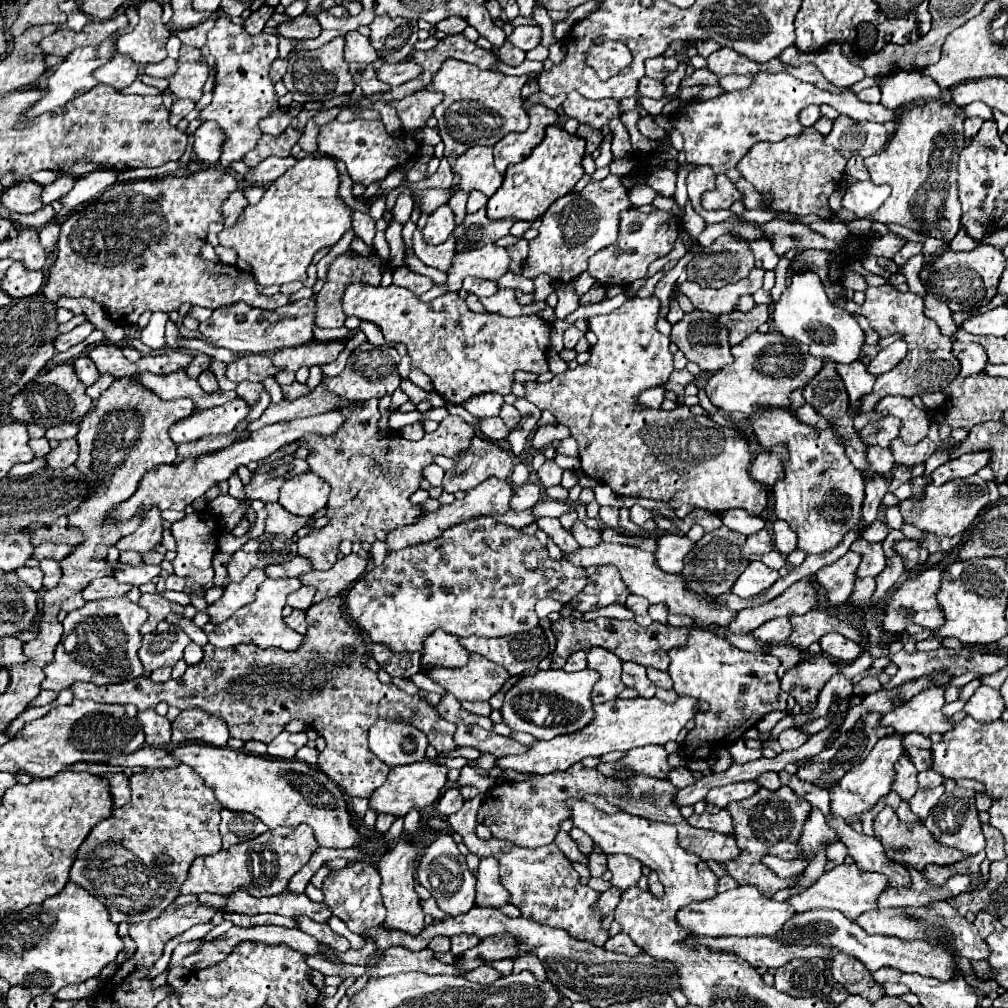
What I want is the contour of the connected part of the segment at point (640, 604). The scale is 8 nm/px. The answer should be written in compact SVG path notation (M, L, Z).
M630 594L625 601L625 605L635 613L635 615L647 615L647 607L649 603L643 599L643 597L637 597L637 595Z

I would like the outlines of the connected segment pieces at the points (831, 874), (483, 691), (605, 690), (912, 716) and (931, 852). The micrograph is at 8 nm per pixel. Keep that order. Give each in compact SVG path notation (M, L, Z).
M855 863L853 865L837 865L835 869L823 873L815 885L811 885L805 893L791 897L787 903L797 911L811 911L811 909L837 909L845 913L851 921L855 921L861 913L875 909L879 895L889 887L889 879L883 873L869 873L861 871Z
M471 655L469 663L465 667L461 667L461 669L435 667L433 671L429 671L429 677L435 683L439 683L441 687L445 687L449 693L453 693L457 697L457 701L489 701L511 675L501 665L491 663L481 655Z
M593 647L587 653L587 661L589 669L595 669L601 675L593 689L593 701L605 703L617 699L619 693L625 689L621 681L621 659L603 647Z
M929 687L911 697L905 705L883 715L881 723L891 725L897 733L947 733L953 729L953 721L943 715L945 689Z
M885 807L877 815L877 819L875 819L875 835L881 839L889 859L893 859L895 863L907 863L907 865L911 865L915 869L923 869L929 863L953 865L953 863L957 863L957 861L967 857L967 853L961 853L959 849L945 847L939 841L935 841L935 837L931 837L931 833L925 829L925 825L921 821L917 821L917 823L899 821L899 817L895 815L895 811L891 807Z

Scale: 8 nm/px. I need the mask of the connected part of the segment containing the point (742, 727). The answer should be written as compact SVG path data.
M689 629L687 643L669 651L671 665L669 675L675 683L677 695L695 697L701 703L709 703L707 713L697 713L695 729L685 739L687 759L707 759L723 747L735 743L747 729L751 729L769 711L785 711L787 695L779 687L779 661L773 655L749 653L733 647L725 637Z

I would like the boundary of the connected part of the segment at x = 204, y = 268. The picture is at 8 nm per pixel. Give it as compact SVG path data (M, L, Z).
M209 167L209 169L203 169L199 173L193 173L193 175L185 175L185 177L163 177L163 179L145 179L145 181L125 181L125 183L115 183L111 185L95 203L87 203L81 211L77 213L71 213L67 221L61 223L61 233L59 233L59 241L57 241L57 259L45 279L45 285L41 287L41 293L47 301L51 303L57 303L57 299L61 297L87 297L87 299L93 299L97 301L109 319L113 319L117 325L121 327L127 327L127 325L135 325L139 315L145 313L145 311L165 311L165 313L171 313L171 311L177 311L183 303L193 303L193 305L199 305L199 307L209 307L209 309L219 309L219 307L229 307L229 305L235 305L235 303L247 303L251 307L257 307L257 309L277 309L277 307L283 307L289 297L283 295L283 293L275 293L275 297L267 297L263 293L257 291L257 283L253 279L251 273L243 273L241 269L237 267L231 267L231 265L223 265L223 263L215 263L215 261L207 261L201 257L201 247L207 243L207 227L209 223L221 223L223 221L223 213L221 213L221 205L227 201L227 197L239 189L239 183L235 179L233 173L221 169L221 167Z

